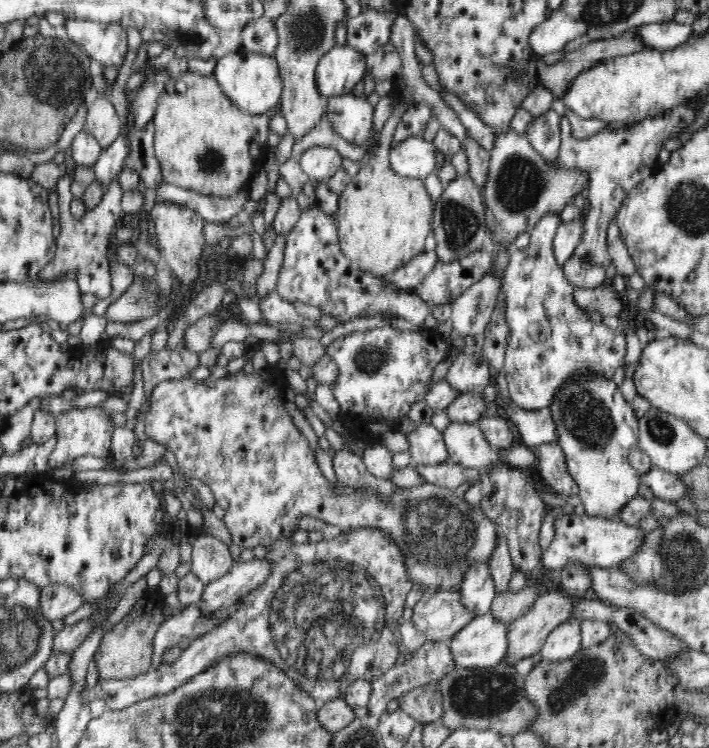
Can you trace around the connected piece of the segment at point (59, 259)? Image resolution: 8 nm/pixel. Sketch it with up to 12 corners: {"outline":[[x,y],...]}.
{"outline":[[74,174],[56,184],[60,235],[37,274],[73,272],[81,294],[111,290],[107,249],[124,193],[118,176],[91,213],[70,213]]}

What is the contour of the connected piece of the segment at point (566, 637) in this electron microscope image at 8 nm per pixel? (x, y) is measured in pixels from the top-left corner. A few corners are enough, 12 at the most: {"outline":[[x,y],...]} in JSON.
{"outline":[[581,621],[548,633],[540,654],[563,661],[581,649]]}

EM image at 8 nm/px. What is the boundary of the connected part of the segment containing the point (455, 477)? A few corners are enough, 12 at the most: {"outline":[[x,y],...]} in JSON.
{"outline":[[448,458],[436,466],[413,464],[426,483],[455,490],[477,471]]}

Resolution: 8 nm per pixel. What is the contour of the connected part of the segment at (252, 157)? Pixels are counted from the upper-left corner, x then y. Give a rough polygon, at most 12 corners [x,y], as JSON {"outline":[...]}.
{"outline":[[189,70],[159,92],[162,182],[248,192],[272,112]]}

